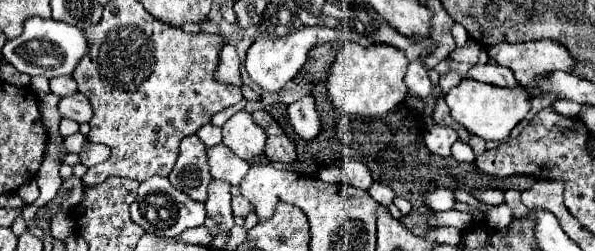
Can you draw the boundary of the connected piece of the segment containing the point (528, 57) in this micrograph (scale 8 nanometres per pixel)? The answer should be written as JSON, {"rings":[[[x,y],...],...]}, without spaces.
{"rings":[[[554,40],[534,42],[500,42],[488,50],[488,56],[500,66],[514,70],[516,80],[528,88],[536,88],[534,78],[552,70],[572,72],[572,58],[566,48]]]}

